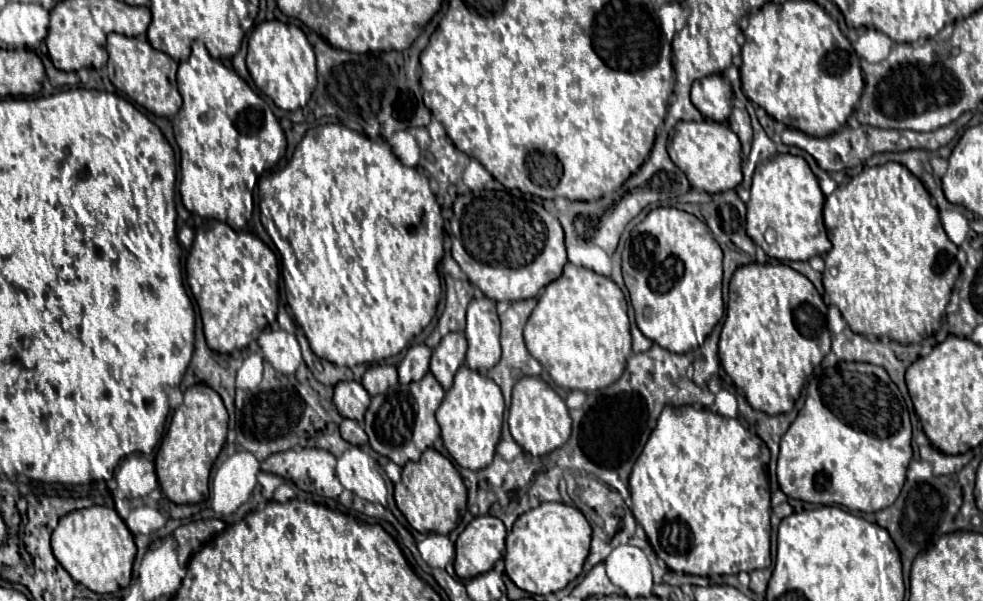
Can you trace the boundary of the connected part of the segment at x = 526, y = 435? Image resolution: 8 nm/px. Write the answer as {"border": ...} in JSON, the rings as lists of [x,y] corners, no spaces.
{"border":[[[522,377],[512,391],[512,405],[508,417],[514,441],[530,455],[546,455],[562,447],[571,435],[572,419],[564,399],[540,377]]]}

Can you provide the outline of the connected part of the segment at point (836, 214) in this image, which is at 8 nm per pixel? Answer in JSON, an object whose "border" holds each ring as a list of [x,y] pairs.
{"border":[[[900,163],[864,167],[860,175],[838,185],[826,199],[824,225],[832,241],[832,249],[824,257],[825,293],[856,335],[886,335],[898,343],[918,343],[938,331],[954,281],[960,275],[960,263],[958,247],[944,233],[938,209],[932,207],[930,195],[920,179]]]}

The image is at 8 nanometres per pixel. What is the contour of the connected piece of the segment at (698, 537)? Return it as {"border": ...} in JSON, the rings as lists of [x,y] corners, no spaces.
{"border":[[[666,405],[662,409],[662,415],[658,417],[658,423],[654,431],[650,433],[650,439],[646,447],[642,449],[642,455],[636,459],[628,485],[630,485],[630,497],[632,497],[632,515],[636,517],[638,525],[642,525],[650,545],[654,547],[656,555],[672,569],[674,573],[686,573],[686,575],[736,575],[740,571],[754,571],[754,569],[766,569],[770,567],[770,532],[771,532],[771,491],[766,477],[766,449],[758,435],[752,435],[738,419],[724,419],[722,415],[716,415],[708,409],[694,409],[692,405]]]}

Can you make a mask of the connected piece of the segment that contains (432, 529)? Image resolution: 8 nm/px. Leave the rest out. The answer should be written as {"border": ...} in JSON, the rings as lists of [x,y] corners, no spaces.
{"border":[[[426,449],[418,461],[402,467],[401,481],[394,487],[394,499],[406,521],[418,533],[448,535],[466,511],[466,487],[456,467],[434,449]]]}

